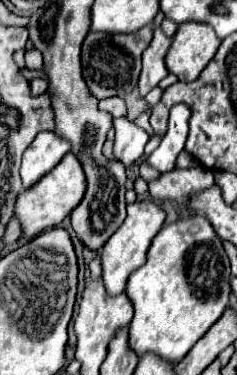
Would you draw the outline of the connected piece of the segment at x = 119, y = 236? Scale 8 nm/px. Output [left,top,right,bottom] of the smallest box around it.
[99,199,165,295]

